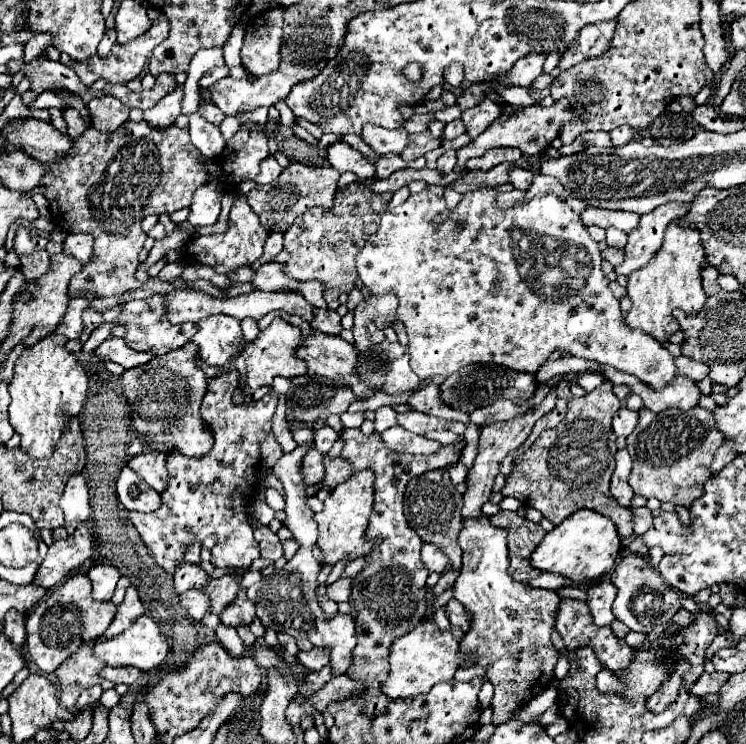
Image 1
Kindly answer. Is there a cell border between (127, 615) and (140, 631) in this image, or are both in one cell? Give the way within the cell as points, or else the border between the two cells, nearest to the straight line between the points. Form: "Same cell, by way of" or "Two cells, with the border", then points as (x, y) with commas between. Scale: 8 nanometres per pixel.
Two cells, with the border (103, 636), (110, 638), (119, 635), (120, 633), (122, 633), (122, 631), (126, 631), (126, 629), (129, 629), (144, 614)

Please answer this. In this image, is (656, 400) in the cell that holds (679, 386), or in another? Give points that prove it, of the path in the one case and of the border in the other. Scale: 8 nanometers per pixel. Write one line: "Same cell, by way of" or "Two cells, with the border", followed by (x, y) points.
Same cell, by way of (670, 396)

